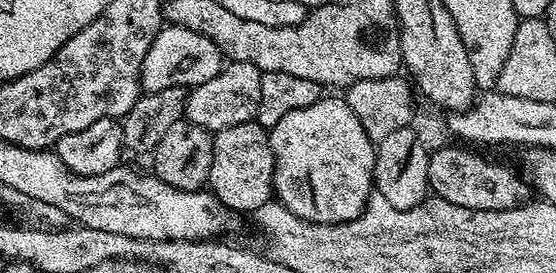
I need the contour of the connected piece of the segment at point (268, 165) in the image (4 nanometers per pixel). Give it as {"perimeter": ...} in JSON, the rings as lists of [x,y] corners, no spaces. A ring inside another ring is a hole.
{"perimeter":[[[254,119],[238,123],[238,127],[226,127],[214,134],[207,188],[226,208],[237,214],[255,214],[257,209],[273,200],[273,175],[272,138],[269,130],[262,128]]]}

